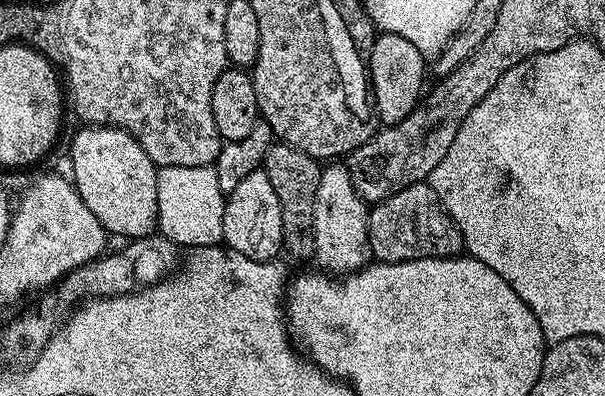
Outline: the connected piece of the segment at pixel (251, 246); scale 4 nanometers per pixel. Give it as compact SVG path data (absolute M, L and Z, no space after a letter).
M257 168L251 170L236 188L230 191L226 195L226 201L224 203L224 237L223 241L226 243L228 249L238 251L242 256L246 256L250 260L258 260L259 262L271 262L277 257L276 253L281 253L282 243L284 240L284 233L282 232L282 208L278 204L278 196L274 196L274 187L270 184L270 176L266 176L266 172L263 168Z

